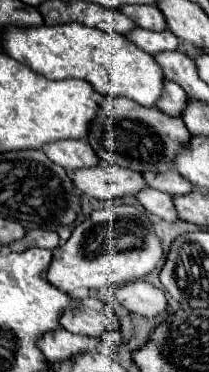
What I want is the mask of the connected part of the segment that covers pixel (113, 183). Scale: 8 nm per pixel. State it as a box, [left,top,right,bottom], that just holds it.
[69,165,145,199]

